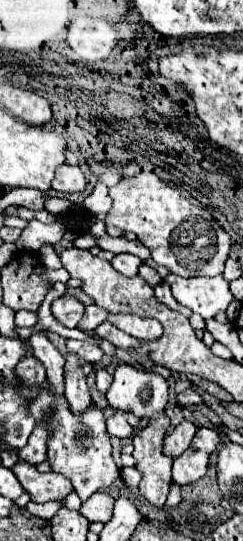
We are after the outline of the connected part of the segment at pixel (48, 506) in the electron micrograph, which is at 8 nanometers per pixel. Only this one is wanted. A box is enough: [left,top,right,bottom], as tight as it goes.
[26,501,62,519]

